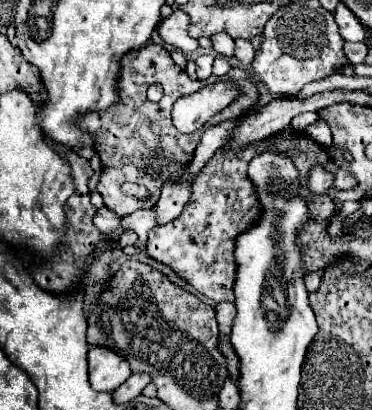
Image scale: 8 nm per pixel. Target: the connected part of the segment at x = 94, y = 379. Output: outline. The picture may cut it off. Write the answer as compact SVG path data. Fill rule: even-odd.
M90 347L88 363L90 363L90 369L88 369L90 385L94 391L112 393L132 375L130 365L120 355L104 347Z

